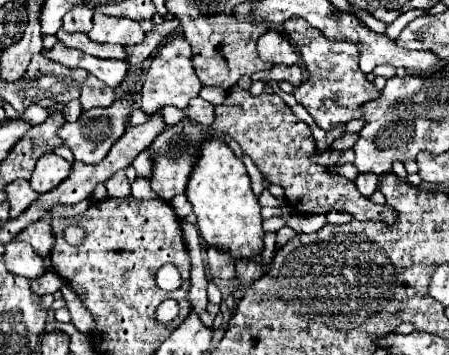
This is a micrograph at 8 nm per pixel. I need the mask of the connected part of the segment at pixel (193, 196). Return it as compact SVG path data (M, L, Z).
M211 136L201 144L185 196L193 204L197 228L209 246L219 246L231 252L235 258L253 258L263 250L265 232L261 228L261 206L251 190L251 180L247 176L245 164L221 138Z

